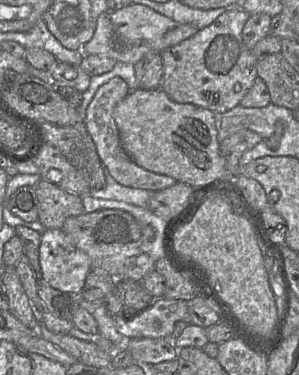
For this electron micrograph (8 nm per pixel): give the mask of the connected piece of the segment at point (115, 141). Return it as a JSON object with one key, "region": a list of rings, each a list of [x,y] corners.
{"region":[[[121,77],[110,79],[97,90],[86,109],[83,122],[94,141],[103,166],[108,170],[113,179],[126,187],[157,192],[175,185],[177,181],[170,176],[156,174],[138,166],[125,153],[120,143],[118,128],[113,118],[113,111],[117,104],[120,103],[129,92],[127,83]]]}

